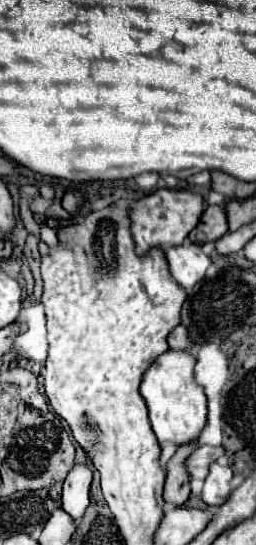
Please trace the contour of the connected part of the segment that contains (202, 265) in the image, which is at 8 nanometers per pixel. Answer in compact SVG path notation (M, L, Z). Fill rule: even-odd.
M190 240L166 250L166 258L168 258L168 266L170 266L174 280L186 290L204 278L206 268L212 262L202 252L200 244L194 244Z

